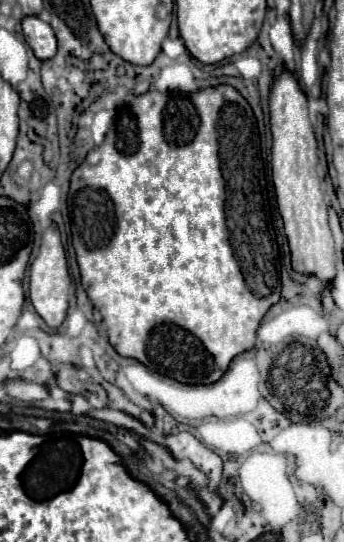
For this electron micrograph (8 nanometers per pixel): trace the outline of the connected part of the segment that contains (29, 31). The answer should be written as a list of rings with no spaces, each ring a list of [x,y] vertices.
[[[37,16],[25,18],[23,20],[23,36],[39,60],[47,60],[47,58],[55,56],[57,40],[55,40],[53,28],[47,22],[39,20]]]

